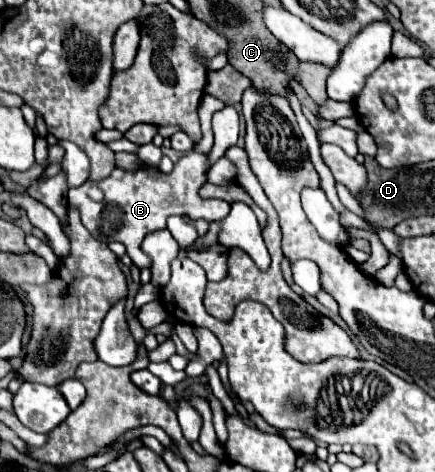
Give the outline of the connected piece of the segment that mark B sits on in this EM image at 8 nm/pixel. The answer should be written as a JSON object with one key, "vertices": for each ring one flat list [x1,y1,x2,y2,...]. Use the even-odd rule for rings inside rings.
{"vertices":[[189,152,181,160,175,162,175,168,171,174,161,174,157,168,149,170,135,170,127,172,121,168,115,168,111,176,99,180,99,182,85,182,79,188,71,188,69,196,75,194,75,206,81,212,83,226,93,234,93,238,101,242,121,242,127,248,127,254,131,256,133,264,139,268,151,268,151,258,141,250,141,242,147,234,165,230,165,222,171,214,187,216,191,220,205,220,205,222,217,222,225,218,231,210,231,204,225,200,213,200,213,198,201,198,199,190,207,182,207,170,211,164,203,154],[89,190,101,190,103,202,95,202,89,196]]}

